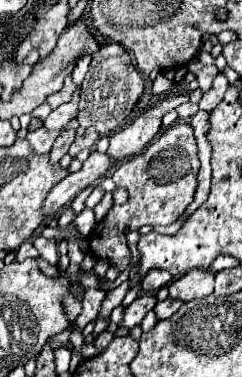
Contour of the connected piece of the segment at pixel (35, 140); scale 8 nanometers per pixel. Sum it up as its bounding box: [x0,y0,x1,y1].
[26,126,60,154]

